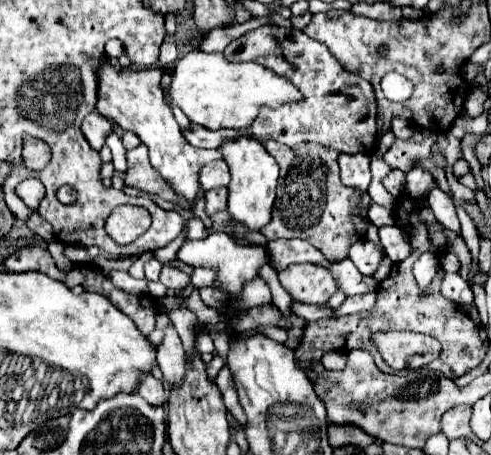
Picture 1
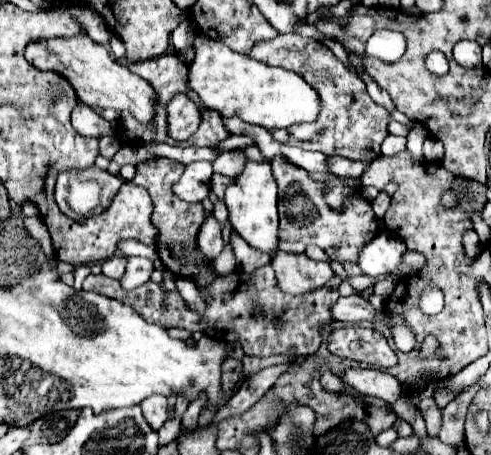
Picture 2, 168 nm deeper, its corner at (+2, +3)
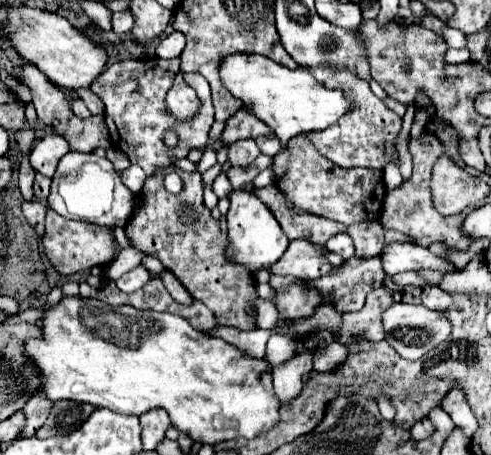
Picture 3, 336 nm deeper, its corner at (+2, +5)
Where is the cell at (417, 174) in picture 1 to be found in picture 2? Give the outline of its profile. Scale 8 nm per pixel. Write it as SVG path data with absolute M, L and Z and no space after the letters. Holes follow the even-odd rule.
M417 124L411 132L409 132L409 136L407 136L407 150L413 154L413 158L415 160L419 160L419 162L423 162L423 140L425 140L425 136L427 136L427 130L421 126L421 124Z

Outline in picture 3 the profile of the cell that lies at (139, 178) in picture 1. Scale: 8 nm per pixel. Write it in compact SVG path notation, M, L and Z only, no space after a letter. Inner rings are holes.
M159 170L145 180L139 202L125 226L127 240L133 248L153 254L161 260L165 270L173 272L185 290L207 308L213 310L221 326L233 326L239 330L253 330L255 318L245 312L249 300L255 298L255 282L243 274L237 266L231 266L223 258L223 246L227 246L227 236L219 228L219 220L203 204L203 180L201 174L193 174L193 196L173 196L165 190L163 178L167 170Z

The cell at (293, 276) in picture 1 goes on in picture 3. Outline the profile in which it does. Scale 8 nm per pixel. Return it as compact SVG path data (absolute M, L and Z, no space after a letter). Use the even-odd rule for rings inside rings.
M293 240L275 266L271 266L271 274L277 276L295 276L301 280L315 280L333 270L333 264L325 258L323 246L317 246L309 240Z

